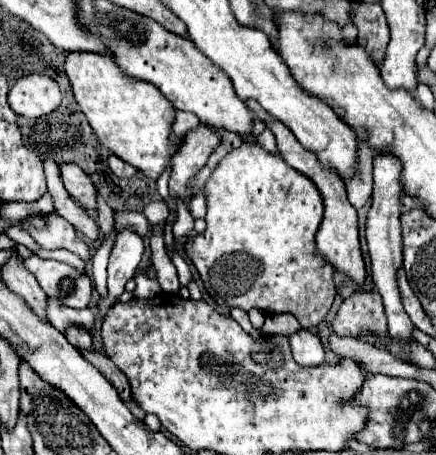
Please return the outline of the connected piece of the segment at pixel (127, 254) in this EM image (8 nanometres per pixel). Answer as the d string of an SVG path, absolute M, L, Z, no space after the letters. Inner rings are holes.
M124 229L118 233L116 245L110 253L108 261L108 295L98 297L96 307L98 307L98 317L106 317L110 307L118 301L118 297L124 293L124 285L128 279L136 275L138 263L144 253L144 243L142 237L136 235L132 229Z

